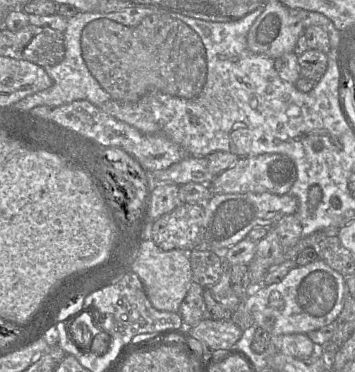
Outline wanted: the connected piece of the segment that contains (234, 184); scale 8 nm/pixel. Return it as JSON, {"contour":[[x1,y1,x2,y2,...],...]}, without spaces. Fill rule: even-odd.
{"contour":[[260,154,257,156,239,158,228,170,216,176,209,184,213,195,243,194,243,193,271,193,275,195,287,194,297,178,297,170,293,160,284,154]]}

